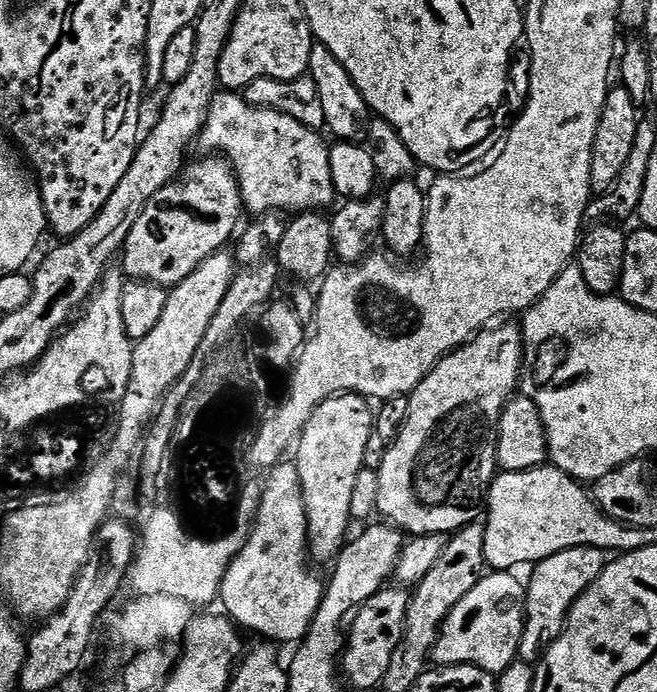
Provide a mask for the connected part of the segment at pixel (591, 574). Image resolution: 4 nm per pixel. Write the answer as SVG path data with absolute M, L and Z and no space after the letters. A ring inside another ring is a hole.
M571 548L540 561L531 569L532 581L526 584L526 615L519 659L535 665L564 633L568 615L576 599L602 574L606 554L600 548Z

